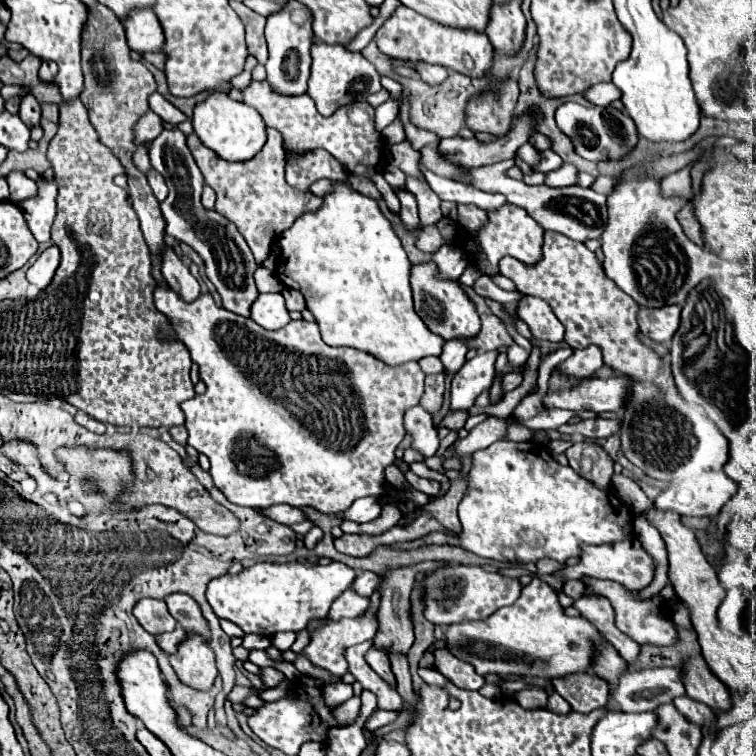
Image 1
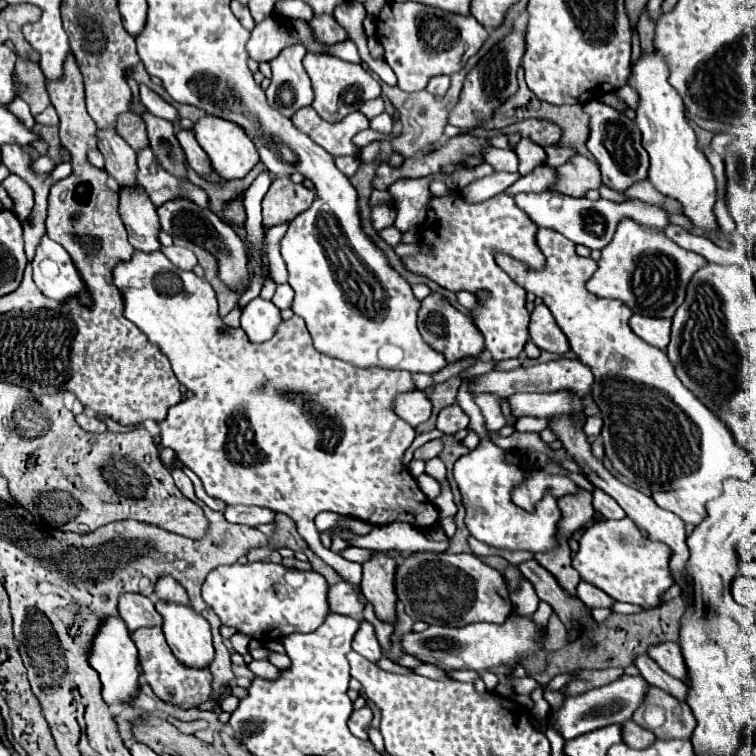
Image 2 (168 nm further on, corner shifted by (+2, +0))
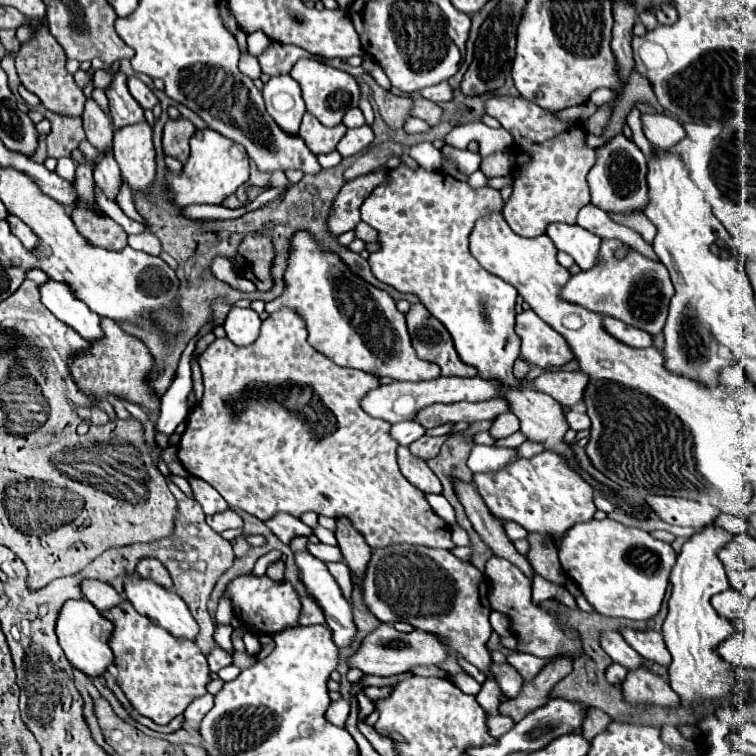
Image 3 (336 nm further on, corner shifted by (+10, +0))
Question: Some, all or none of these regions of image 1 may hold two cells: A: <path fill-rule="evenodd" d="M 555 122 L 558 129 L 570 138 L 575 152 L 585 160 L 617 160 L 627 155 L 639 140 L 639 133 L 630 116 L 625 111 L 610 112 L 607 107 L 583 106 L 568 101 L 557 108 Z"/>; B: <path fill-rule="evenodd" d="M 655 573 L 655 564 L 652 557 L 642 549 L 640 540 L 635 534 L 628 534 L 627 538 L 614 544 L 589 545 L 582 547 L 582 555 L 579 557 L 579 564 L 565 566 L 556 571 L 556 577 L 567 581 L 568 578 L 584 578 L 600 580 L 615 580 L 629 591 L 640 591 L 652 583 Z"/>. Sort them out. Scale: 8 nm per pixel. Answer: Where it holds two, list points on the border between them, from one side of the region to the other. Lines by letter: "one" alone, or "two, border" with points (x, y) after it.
A: one
B: one

